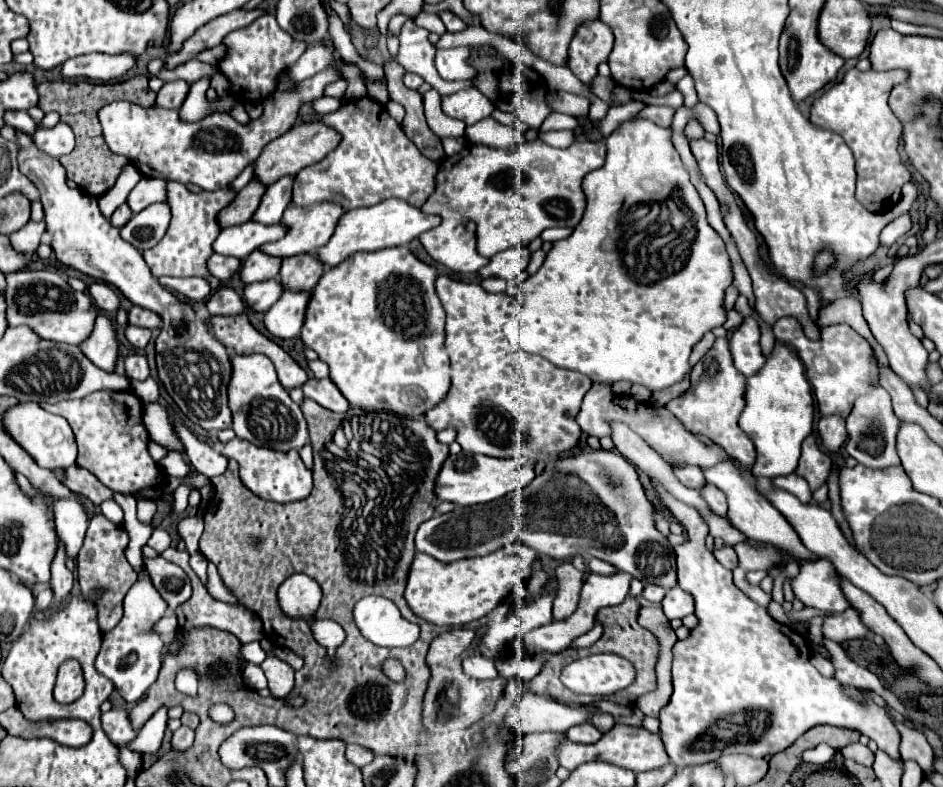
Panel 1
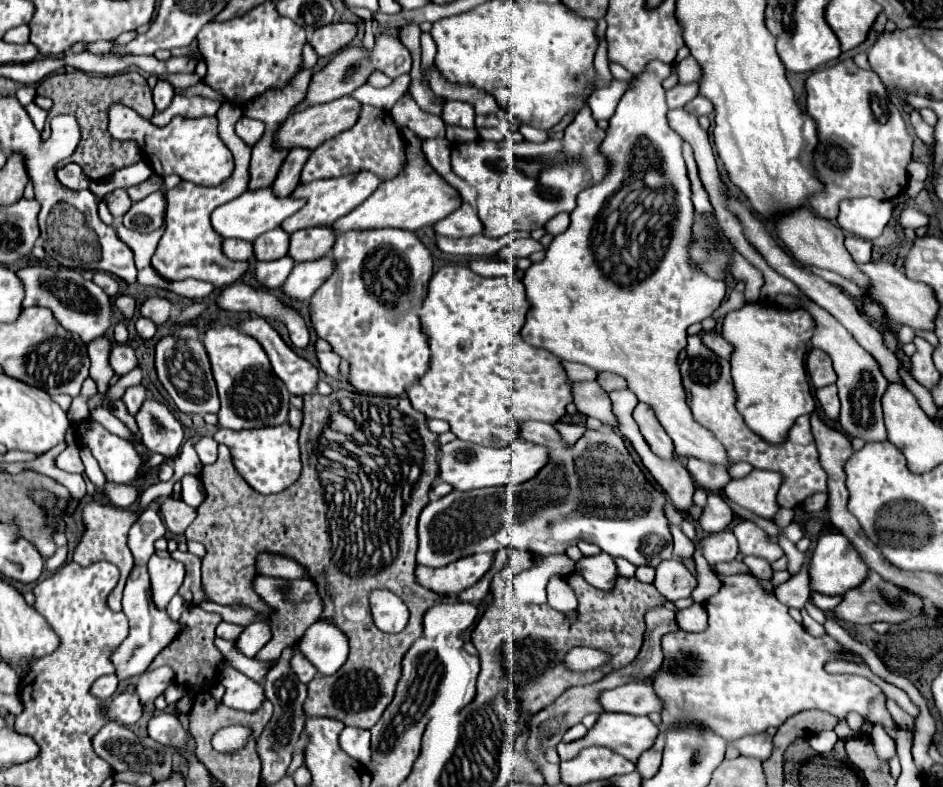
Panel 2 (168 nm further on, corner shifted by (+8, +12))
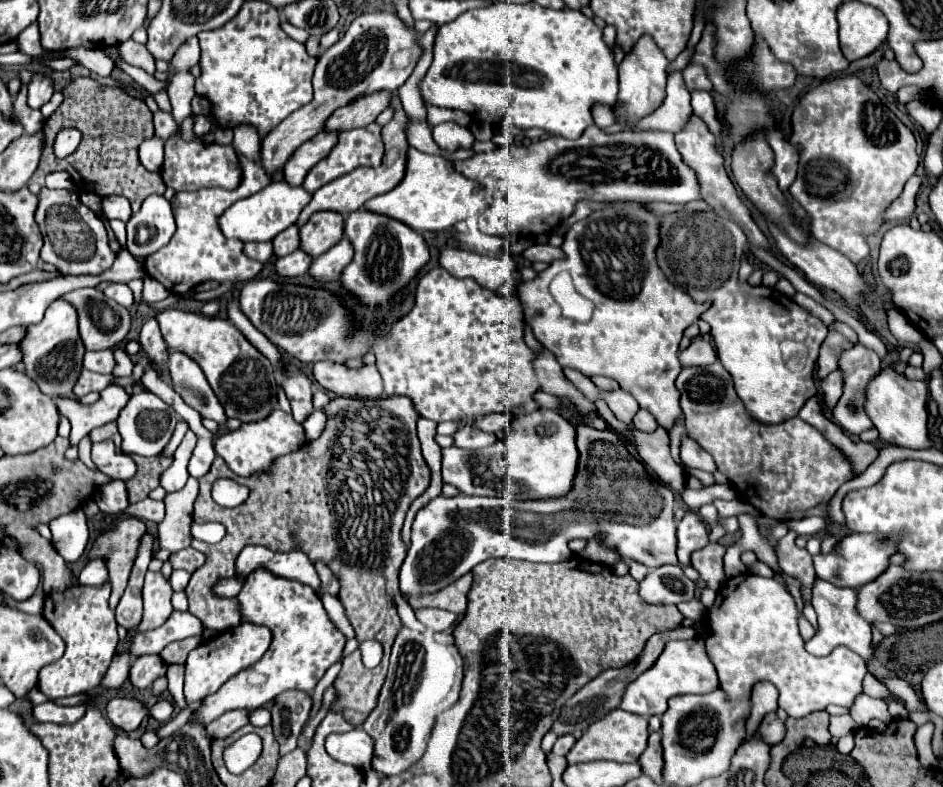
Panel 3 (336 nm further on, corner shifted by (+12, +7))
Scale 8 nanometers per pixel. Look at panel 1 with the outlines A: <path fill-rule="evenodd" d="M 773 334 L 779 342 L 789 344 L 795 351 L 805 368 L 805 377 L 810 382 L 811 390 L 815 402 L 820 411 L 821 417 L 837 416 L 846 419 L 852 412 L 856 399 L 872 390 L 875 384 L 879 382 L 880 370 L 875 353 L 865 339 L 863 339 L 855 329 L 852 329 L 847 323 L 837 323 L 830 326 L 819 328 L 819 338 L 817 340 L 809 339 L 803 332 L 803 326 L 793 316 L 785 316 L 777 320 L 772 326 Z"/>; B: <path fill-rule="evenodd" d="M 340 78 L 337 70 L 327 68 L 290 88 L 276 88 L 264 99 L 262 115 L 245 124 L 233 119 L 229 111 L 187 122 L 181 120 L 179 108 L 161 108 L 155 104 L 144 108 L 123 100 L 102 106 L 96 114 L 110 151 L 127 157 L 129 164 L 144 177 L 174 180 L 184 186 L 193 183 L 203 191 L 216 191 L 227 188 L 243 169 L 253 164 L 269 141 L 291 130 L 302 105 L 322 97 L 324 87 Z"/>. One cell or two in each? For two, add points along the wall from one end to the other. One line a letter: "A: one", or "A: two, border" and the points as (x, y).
A: one
B: one

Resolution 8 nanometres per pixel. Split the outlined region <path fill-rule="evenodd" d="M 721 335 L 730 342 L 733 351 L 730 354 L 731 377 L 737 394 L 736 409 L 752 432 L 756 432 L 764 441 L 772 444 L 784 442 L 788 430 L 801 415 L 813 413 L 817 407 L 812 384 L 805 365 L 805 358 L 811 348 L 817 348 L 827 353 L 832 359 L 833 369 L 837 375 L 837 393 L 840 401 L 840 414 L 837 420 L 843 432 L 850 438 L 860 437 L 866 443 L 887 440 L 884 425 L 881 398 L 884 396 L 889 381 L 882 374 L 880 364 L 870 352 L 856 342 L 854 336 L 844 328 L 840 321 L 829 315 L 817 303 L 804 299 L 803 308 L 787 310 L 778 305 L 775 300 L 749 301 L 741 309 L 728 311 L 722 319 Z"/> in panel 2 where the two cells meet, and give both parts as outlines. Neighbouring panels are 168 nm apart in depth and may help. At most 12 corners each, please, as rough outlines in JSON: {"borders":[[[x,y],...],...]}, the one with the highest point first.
{"borders":[[[775,300],[728,311],[721,335],[744,424],[784,442],[817,407],[817,330]],[[817,303],[811,348],[832,359],[844,434],[887,440],[889,381],[870,352]]]}

